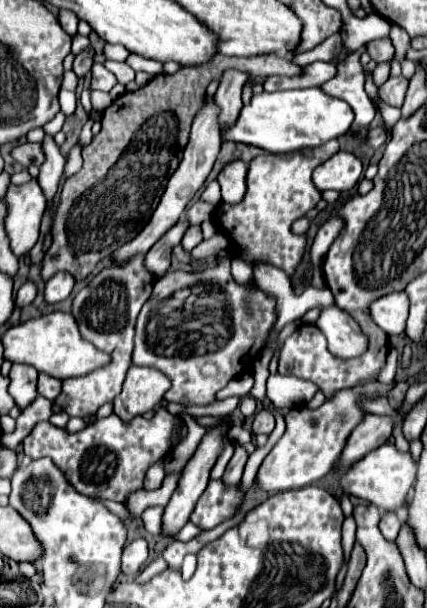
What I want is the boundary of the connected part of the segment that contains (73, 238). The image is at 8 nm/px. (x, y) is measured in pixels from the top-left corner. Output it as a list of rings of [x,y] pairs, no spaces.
[[[214,54],[206,64],[184,66],[176,74],[160,74],[144,88],[116,98],[102,114],[102,130],[82,150],[84,166],[64,182],[60,192],[60,202],[52,218],[54,240],[44,256],[46,274],[52,276],[58,270],[66,270],[76,280],[84,280],[102,258],[142,232],[142,226],[148,224],[170,176],[182,160],[190,122],[202,104],[206,86],[210,80],[220,78],[226,68],[246,70],[252,78],[270,74],[296,76],[302,72],[302,66],[278,54],[256,54],[248,58]]]

